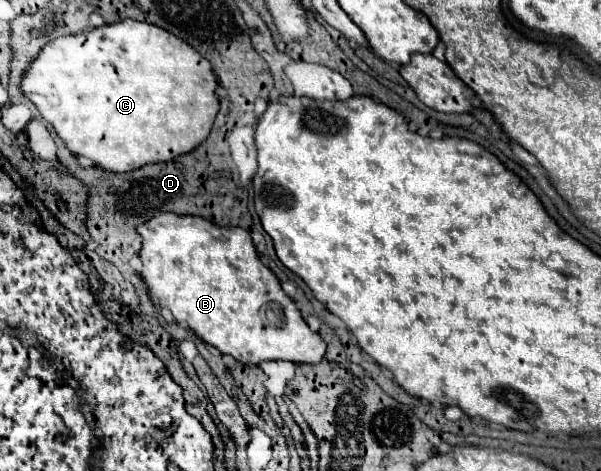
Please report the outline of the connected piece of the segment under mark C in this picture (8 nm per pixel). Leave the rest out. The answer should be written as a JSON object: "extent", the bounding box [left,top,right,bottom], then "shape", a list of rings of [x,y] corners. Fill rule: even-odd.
{"extent":[21,19,219,173],"shape":[[[125,19],[113,25],[103,25],[97,27],[93,31],[85,31],[79,35],[67,35],[67,37],[59,37],[51,43],[47,43],[43,47],[43,51],[39,53],[39,57],[31,63],[29,71],[25,73],[23,81],[21,81],[21,89],[25,93],[27,99],[31,99],[37,109],[41,111],[43,119],[47,123],[51,123],[57,131],[57,135],[65,141],[65,145],[75,153],[75,155],[83,155],[93,159],[99,167],[107,169],[107,171],[115,171],[115,173],[123,173],[123,171],[131,171],[131,169],[139,169],[147,163],[161,163],[161,161],[171,161],[179,155],[191,153],[197,145],[201,145],[211,131],[211,125],[215,121],[215,115],[219,111],[219,99],[215,101],[215,89],[217,89],[217,75],[211,69],[211,63],[199,55],[195,49],[191,49],[191,45],[187,45],[185,41],[181,41],[179,37],[167,33],[165,29],[151,25],[151,23],[141,23],[135,19]]]}

